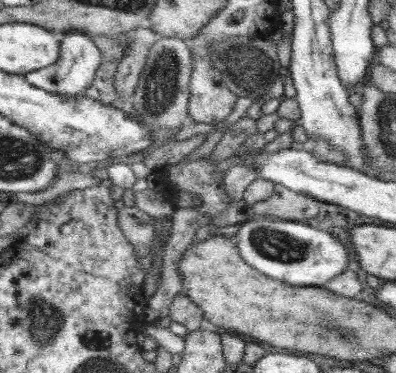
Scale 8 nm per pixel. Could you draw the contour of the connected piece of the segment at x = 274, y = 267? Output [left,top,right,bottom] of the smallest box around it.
[232,220,348,286]

